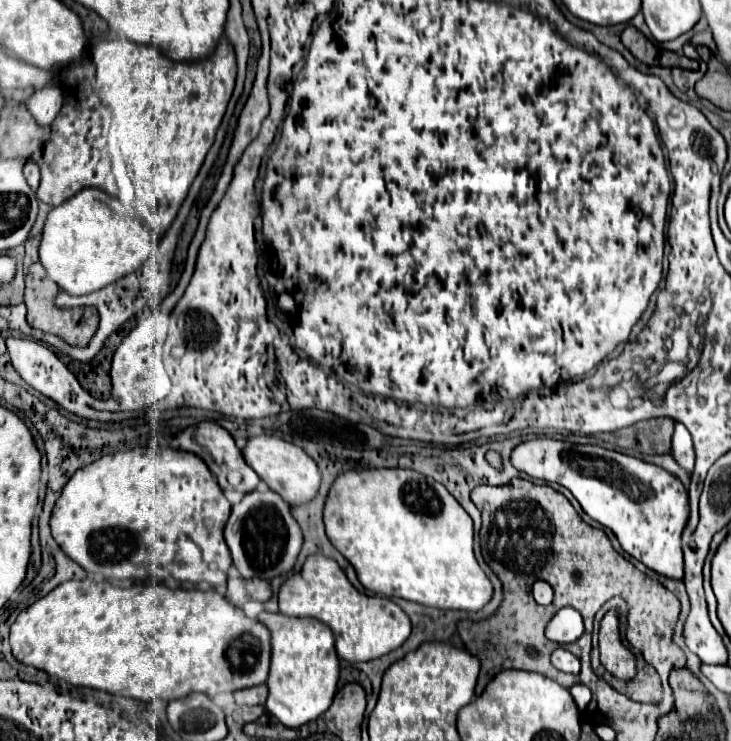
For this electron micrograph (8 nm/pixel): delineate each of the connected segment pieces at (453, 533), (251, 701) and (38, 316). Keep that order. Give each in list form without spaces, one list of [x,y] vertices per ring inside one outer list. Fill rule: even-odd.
[[[406,468],[350,470],[336,476],[326,502],[324,526],[332,546],[354,566],[366,590],[396,596],[422,606],[480,610],[492,598],[492,584],[474,558],[472,518],[452,500],[450,492],[430,476]]]
[[[260,684],[260,686],[236,690],[234,692],[234,698],[236,698],[236,704],[246,704],[246,706],[264,704],[266,698],[268,698],[268,688],[266,688],[266,684]]]
[[[40,262],[32,264],[28,268],[28,274],[26,274],[26,290],[24,290],[24,304],[28,308],[28,324],[32,324],[32,328],[38,328],[42,332],[48,332],[48,334],[56,334],[60,338],[64,338],[68,344],[72,346],[84,346],[88,344],[88,340],[92,338],[92,334],[96,332],[98,328],[98,310],[96,308],[58,308],[54,304],[54,298],[56,294],[60,292],[58,284],[52,282],[48,276],[46,276],[46,270],[42,268]]]

